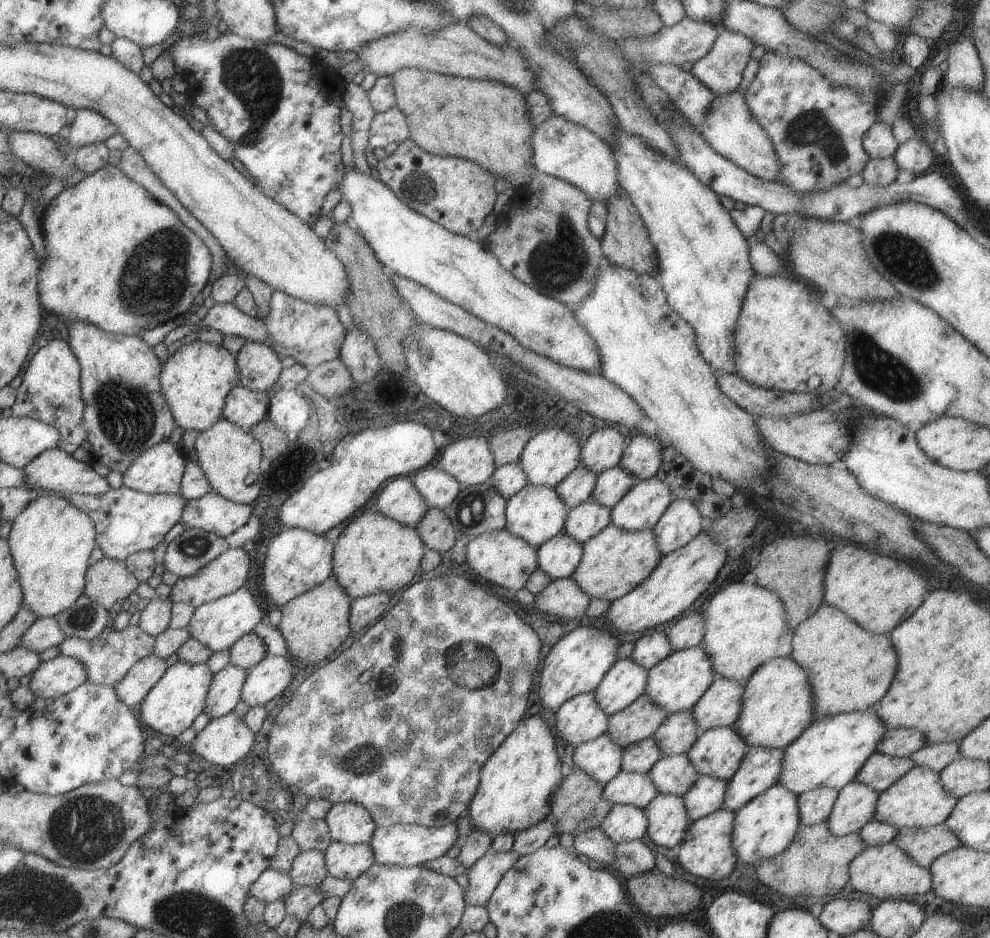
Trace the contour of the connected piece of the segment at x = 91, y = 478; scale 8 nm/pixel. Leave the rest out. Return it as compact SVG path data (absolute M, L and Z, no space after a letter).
M49 448L39 454L22 468L25 483L36 491L50 491L57 494L80 493L81 495L98 496L106 494L111 489L107 477L102 477L94 471L92 463L74 459L70 453L58 448Z

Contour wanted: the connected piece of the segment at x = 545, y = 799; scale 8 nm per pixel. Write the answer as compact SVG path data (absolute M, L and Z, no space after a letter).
M540 715L525 716L519 720L514 730L482 765L480 782L468 807L468 817L472 828L485 832L494 839L502 833L518 834L550 818L553 794L565 777L561 769L563 762L556 752L558 750L554 734L550 732L548 725Z

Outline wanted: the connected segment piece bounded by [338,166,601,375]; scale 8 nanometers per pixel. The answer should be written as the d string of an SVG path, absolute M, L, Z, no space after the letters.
M355 166L346 169L342 184L338 188L343 194L342 200L346 200L352 208L350 222L368 241L388 272L419 282L431 292L460 306L476 318L505 330L524 348L537 355L545 356L566 368L593 375L600 374L600 353L590 334L575 317L574 308L568 308L563 302L540 294L514 277L484 243L476 241L472 236L452 233L451 230L432 222L426 216L406 206L406 203L402 202L402 199L398 198L398 195L380 179L375 180L371 175L358 172Z

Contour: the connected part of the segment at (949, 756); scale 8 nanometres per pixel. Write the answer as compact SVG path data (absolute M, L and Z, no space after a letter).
M950 741L924 745L909 757L914 761L916 766L928 767L934 770L934 772L940 772L951 762L959 760L961 756L960 743L957 741Z

